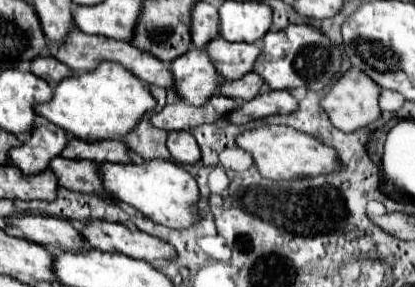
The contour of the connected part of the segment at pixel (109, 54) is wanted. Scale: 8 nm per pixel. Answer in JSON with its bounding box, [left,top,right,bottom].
[51,29,177,95]

